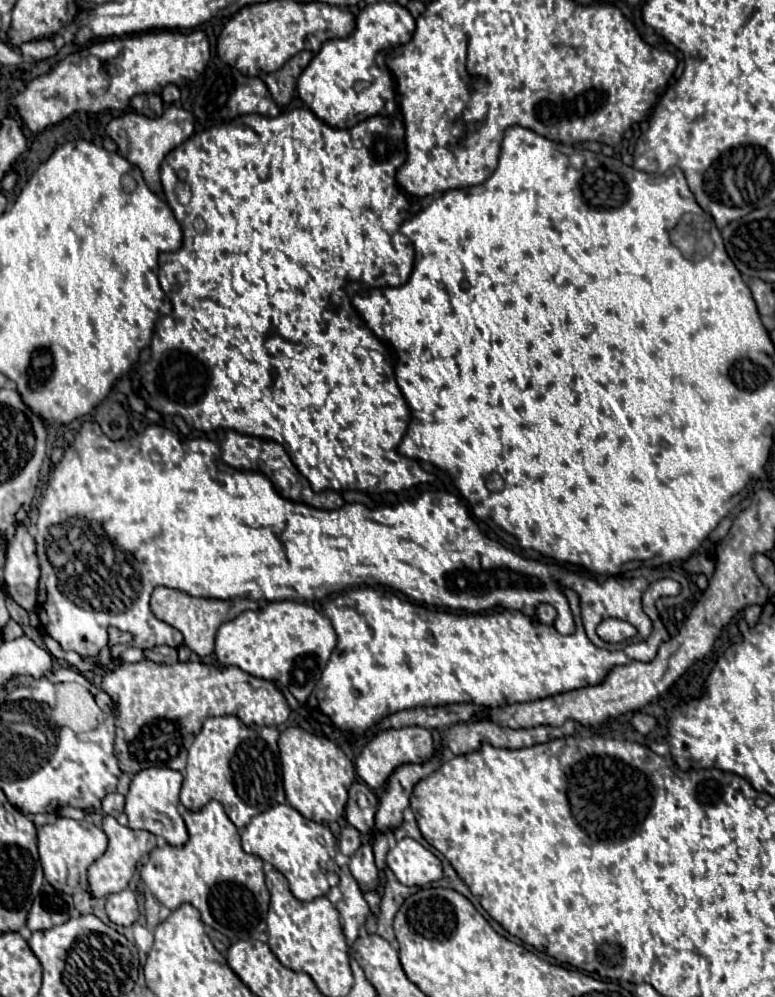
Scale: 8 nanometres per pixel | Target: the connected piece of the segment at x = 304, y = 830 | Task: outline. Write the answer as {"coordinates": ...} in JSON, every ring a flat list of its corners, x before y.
{"coordinates":[[275,805,275,807,267,809,267,811,255,815,251,819,249,827,245,827,243,833,241,833,241,845,243,845,245,853,261,857,265,863,273,865,279,873,283,873,287,877,287,881,289,881,291,893,299,901,313,901,317,897,325,897,327,891,339,883,339,871,341,869,333,861,333,857,335,857,335,837,333,837,333,833,329,831,327,825,319,825,315,821,305,819,291,805]]}

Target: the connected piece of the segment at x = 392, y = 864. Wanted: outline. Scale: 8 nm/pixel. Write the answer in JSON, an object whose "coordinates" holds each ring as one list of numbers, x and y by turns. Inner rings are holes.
{"coordinates":[[405,837,387,853,387,867,403,885,429,885,443,877,441,861,421,843]]}

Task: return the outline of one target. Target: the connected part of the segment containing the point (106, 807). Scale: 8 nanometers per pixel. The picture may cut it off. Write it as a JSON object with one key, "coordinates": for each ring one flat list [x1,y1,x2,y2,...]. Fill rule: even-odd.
{"coordinates":[[109,793,109,795,103,799,103,811,105,811,107,815,119,813,123,807,125,807,125,797,123,797,121,793]]}

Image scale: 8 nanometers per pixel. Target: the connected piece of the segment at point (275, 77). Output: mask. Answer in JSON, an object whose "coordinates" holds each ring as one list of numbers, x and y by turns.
{"coordinates":[[303,51,303,53,297,53,293,59,287,61,287,65,283,65,281,71,277,73,269,73,265,77,265,83,273,95,273,99,279,103,279,105,287,105,293,97,293,91,295,91,295,79,299,77,299,73,307,67,307,63,311,61,313,53,309,51]]}

